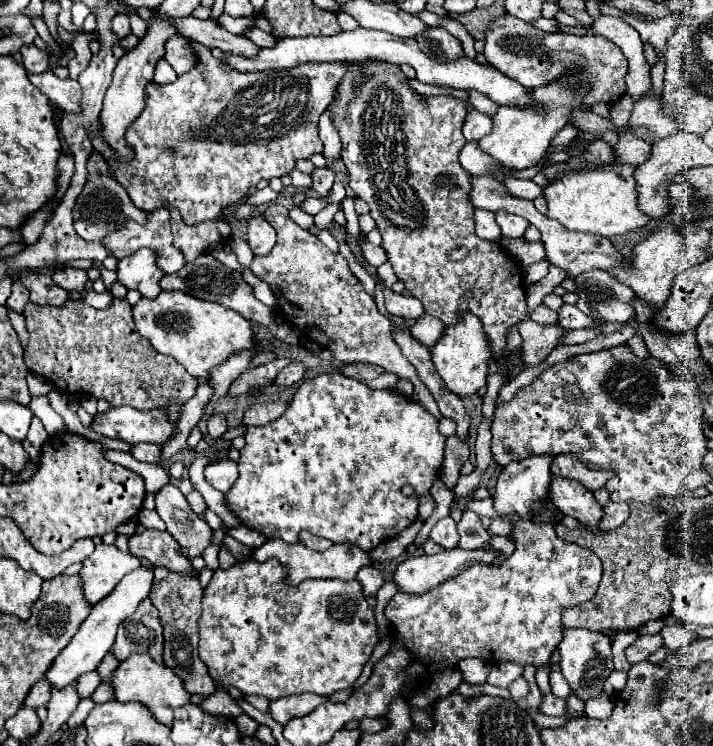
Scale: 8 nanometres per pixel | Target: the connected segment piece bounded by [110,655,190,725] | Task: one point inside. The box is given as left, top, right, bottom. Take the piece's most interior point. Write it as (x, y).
(139, 679)

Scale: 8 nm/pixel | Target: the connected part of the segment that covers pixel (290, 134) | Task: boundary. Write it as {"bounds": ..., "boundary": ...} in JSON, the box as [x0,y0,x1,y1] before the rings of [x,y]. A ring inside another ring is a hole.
{"bounds":[112,47,352,225],"boundary":[[[198,47],[198,51],[200,51],[200,63],[194,69],[190,69],[188,73],[180,75],[174,83],[168,83],[168,85],[148,83],[148,89],[146,89],[148,105],[146,105],[144,113],[128,127],[128,133],[126,133],[126,141],[136,151],[136,157],[134,157],[134,161],[130,161],[130,165],[122,167],[122,165],[114,163],[114,167],[112,167],[114,173],[116,173],[116,181],[128,191],[128,195],[134,201],[136,207],[148,211],[148,209],[158,209],[164,203],[170,203],[182,213],[182,219],[188,225],[196,225],[196,223],[202,223],[202,221],[208,221],[208,219],[214,219],[214,221],[224,219],[224,209],[230,209],[236,203],[240,203],[248,195],[248,191],[258,185],[260,179],[274,179],[274,177],[280,177],[284,173],[290,173],[296,167],[296,161],[308,159],[314,153],[322,153],[324,145],[318,137],[318,117],[332,103],[336,87],[340,85],[342,77],[346,75],[348,67],[352,65],[352,63],[324,63],[324,65],[304,63],[304,65],[296,65],[292,69],[266,69],[266,71],[238,73],[236,69],[230,69],[228,65],[222,65],[218,59],[214,59],[210,49]],[[128,177],[136,177],[136,181],[132,181],[132,185],[128,185]]]}

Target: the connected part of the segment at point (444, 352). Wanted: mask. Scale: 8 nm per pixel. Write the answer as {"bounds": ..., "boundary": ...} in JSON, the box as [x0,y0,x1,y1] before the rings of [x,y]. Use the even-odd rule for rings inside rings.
{"bounds":[432,313,492,397],"boundary":[[[470,313],[464,319],[460,319],[460,323],[456,327],[446,327],[444,337],[432,349],[432,361],[434,361],[438,375],[446,383],[448,391],[456,393],[460,397],[474,395],[474,393],[478,393],[480,387],[486,385],[486,379],[488,379],[486,361],[488,361],[488,357],[492,357],[492,351],[488,349],[486,337],[482,333],[482,325]]]}

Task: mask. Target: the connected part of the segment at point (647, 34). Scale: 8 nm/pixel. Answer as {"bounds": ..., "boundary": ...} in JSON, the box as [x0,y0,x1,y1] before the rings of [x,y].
{"bounds":[620,13,682,55],"boundary":[[[672,13],[664,19],[658,19],[658,21],[650,21],[650,23],[644,23],[644,21],[637,20],[632,16],[620,17],[624,21],[628,21],[642,37],[644,43],[650,43],[654,45],[654,49],[658,51],[658,55],[664,53],[664,43],[666,39],[674,33],[674,27],[682,21],[682,13]]]}

